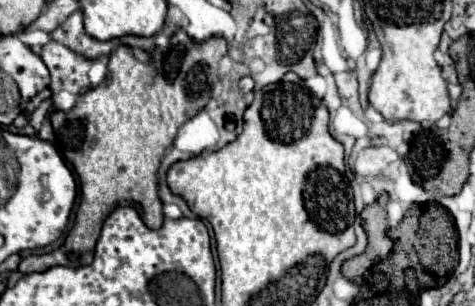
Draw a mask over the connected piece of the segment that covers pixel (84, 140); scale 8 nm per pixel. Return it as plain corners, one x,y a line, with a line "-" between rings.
176,30
170,46
156,46
144,62
136,60
130,46
118,46
110,54
104,82
82,92
68,112
56,110
50,116
58,140
56,148
74,166
82,182
82,198
74,232
68,232
58,250
26,256
20,266
22,272
46,270
56,264
72,268
90,264
102,224
116,206
140,206
148,228
158,230
162,226
164,214
156,180
160,158
172,146
178,128
206,108
212,86
218,82
218,62
226,52
224,38
214,36
196,44
184,30

